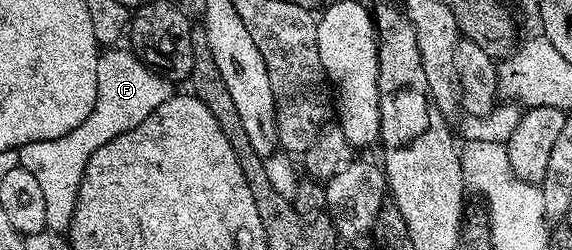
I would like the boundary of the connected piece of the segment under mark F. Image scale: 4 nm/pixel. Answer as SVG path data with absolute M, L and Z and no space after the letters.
M106 48L99 53L96 64L96 104L90 115L75 130L56 140L24 144L16 151L17 165L32 172L32 176L36 176L36 181L40 183L44 195L46 224L55 232L69 231L78 199L78 185L92 152L96 152L96 148L104 148L108 140L148 120L148 116L152 116L152 112L160 108L160 104L172 97L169 77L147 66L129 49L122 49Z

